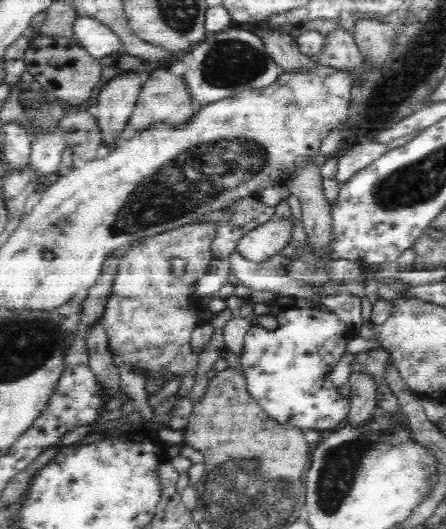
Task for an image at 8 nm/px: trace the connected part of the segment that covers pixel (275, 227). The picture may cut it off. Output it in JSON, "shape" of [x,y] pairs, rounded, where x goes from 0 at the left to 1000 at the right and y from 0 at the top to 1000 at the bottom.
{"shape":[[[626,414],[626,418],[599,418],[581,429],[572,429],[567,437],[558,437],[529,465],[529,474],[565,497],[599,497],[610,482],[626,480],[637,467],[646,463],[655,452],[655,439],[659,437],[659,418],[641,418]]]}

